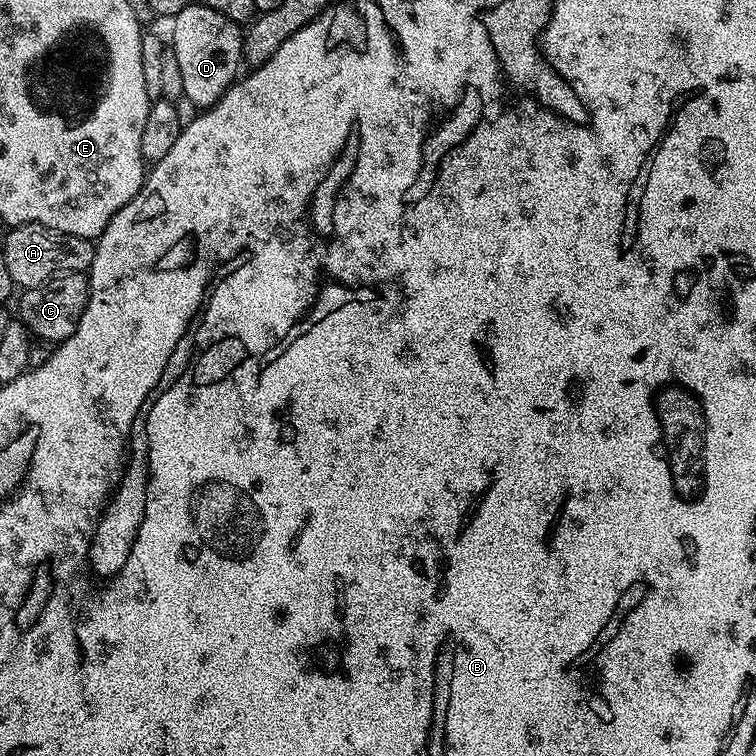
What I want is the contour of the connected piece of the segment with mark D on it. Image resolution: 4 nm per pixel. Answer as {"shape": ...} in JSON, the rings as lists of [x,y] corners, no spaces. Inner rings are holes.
{"shape":[[[193,2],[183,8],[172,24],[170,47],[178,54],[178,67],[182,69],[182,90],[187,103],[197,104],[203,110],[219,102],[222,94],[237,79],[242,68],[244,37],[237,21],[226,18],[210,6]]]}

